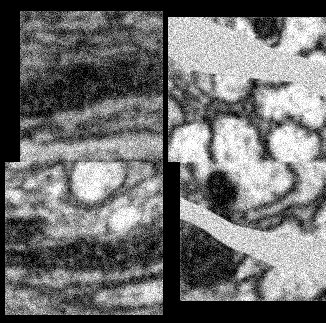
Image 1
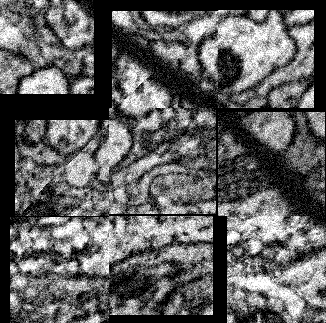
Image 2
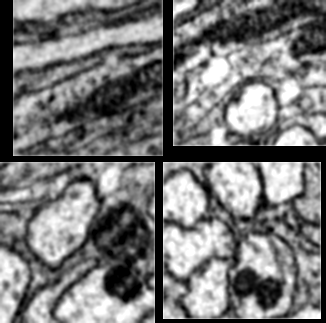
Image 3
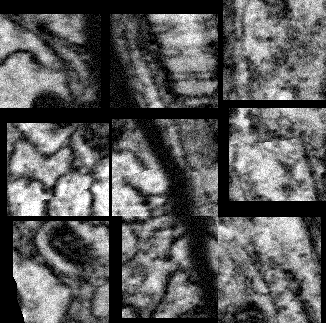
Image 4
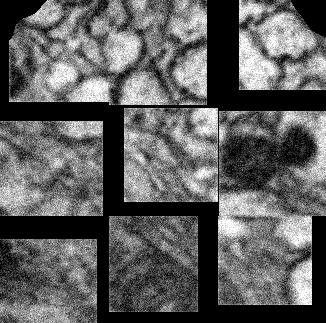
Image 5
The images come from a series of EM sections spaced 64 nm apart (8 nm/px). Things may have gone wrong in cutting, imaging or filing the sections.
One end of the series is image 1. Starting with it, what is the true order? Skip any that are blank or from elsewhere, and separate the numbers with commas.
1, 3, 2, 5, 4

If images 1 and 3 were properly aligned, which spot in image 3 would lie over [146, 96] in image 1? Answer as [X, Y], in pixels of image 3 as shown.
[45, 109]

